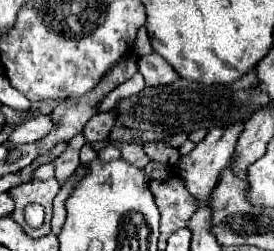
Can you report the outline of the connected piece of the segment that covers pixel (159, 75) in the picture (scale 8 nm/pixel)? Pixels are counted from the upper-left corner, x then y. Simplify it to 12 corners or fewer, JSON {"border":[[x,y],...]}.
{"border":[[158,54],[142,56],[138,72],[148,86],[178,80],[178,72]]}

